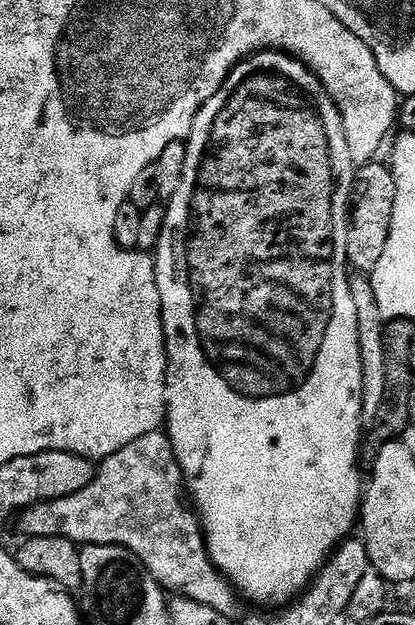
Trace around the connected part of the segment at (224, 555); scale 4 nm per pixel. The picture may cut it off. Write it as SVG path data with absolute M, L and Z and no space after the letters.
M281 51L256 53L238 64L226 76L226 82L222 84L220 91L216 91L216 95L212 95L212 99L208 99L208 103L204 103L201 112L196 115L196 119L192 123L192 131L184 144L186 146L184 175L180 187L176 187L176 195L169 197L168 204L165 206L166 222L162 224L162 238L158 240L156 264L154 266L154 273L158 276L159 282L164 283L158 290L162 304L162 326L166 336L166 420L164 425L169 432L170 442L174 448L178 465L182 468L182 480L185 488L188 490L189 496L190 493L194 496L195 506L193 505L193 508L200 518L202 532L206 538L206 549L210 552L210 559L213 561L215 569L243 598L246 596L248 600L255 601L258 605L282 607L293 602L309 586L318 570L329 561L331 553L353 534L350 533L353 529L355 532L360 521L364 481L363 478L362 481L358 478L358 444L364 441L364 422L362 419L363 375L362 364L360 363L360 337L358 335L358 320L356 319L356 303L352 303L351 274L348 272L346 260L348 210L352 205L356 166L353 159L350 158L348 139L344 135L344 127L342 126L342 117L338 113L338 108L334 106L333 99L327 95L326 88L322 86L318 76L311 69L306 68L299 58Z

